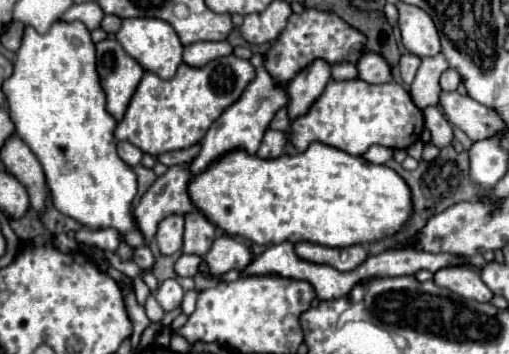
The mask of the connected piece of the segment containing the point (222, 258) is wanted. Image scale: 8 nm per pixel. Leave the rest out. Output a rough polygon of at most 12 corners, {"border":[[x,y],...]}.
{"border":[[219,235],[203,261],[209,277],[245,269],[251,253],[243,241]]}

